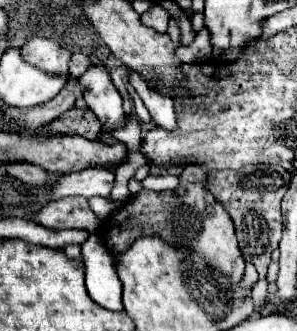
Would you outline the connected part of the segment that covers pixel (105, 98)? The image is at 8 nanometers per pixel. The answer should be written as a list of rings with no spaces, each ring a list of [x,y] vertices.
[[[102,63],[90,65],[90,69],[78,79],[88,109],[94,111],[100,123],[110,123],[114,127],[120,127],[126,121],[126,113],[122,109],[122,97],[114,87],[108,69]]]

